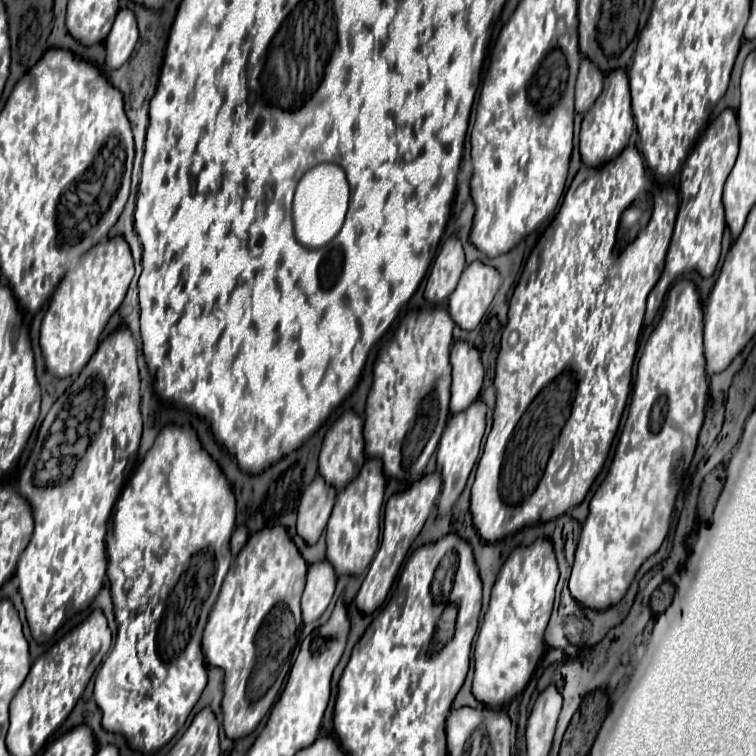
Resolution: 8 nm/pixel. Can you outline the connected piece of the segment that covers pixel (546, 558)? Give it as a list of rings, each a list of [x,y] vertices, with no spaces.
[[[536,539],[530,547],[516,547],[506,559],[494,589],[484,623],[476,637],[474,697],[486,707],[504,707],[528,685],[542,653],[544,631],[552,613],[558,583],[558,565],[552,543]]]

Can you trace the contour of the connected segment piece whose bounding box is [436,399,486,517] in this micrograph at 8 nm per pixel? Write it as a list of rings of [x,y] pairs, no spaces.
[[[478,399],[474,401],[466,411],[452,415],[452,419],[448,419],[448,425],[442,433],[440,445],[438,445],[438,467],[440,467],[440,475],[442,475],[442,493],[438,497],[438,511],[436,517],[444,517],[452,511],[454,503],[458,501],[458,497],[462,495],[466,481],[470,477],[472,467],[476,465],[478,457],[480,457],[480,445],[482,445],[482,437],[486,431],[486,405]]]

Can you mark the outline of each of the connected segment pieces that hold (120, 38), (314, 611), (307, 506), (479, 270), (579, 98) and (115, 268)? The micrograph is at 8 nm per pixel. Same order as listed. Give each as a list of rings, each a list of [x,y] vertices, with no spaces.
[[[122,9],[116,15],[114,27],[106,39],[106,73],[120,69],[132,55],[134,47],[138,43],[138,27],[136,17],[130,9]]]
[[[320,561],[308,567],[308,583],[302,595],[302,617],[306,625],[320,619],[320,615],[328,609],[334,589],[336,573],[328,561]]]
[[[320,475],[304,491],[300,505],[298,505],[296,529],[298,529],[298,535],[308,545],[314,545],[320,539],[322,531],[326,529],[328,517],[330,517],[332,507],[334,507],[336,493],[338,491],[334,487],[330,487]]]
[[[480,261],[470,263],[448,299],[448,313],[460,329],[472,331],[488,311],[500,287],[500,273]]]
[[[582,59],[578,81],[576,81],[576,113],[586,113],[598,99],[604,87],[604,73],[590,63],[590,59]]]
[[[122,237],[98,243],[78,261],[74,269],[66,273],[50,299],[40,331],[40,347],[50,375],[58,379],[76,377],[86,367],[86,363],[98,349],[100,335],[108,319],[124,301],[132,277],[132,253]]]

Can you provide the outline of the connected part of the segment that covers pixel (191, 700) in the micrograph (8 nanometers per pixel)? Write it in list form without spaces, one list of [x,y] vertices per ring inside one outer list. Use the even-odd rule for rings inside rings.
[[[168,425],[160,431],[154,447],[146,453],[146,457],[142,459],[142,463],[138,465],[136,473],[132,475],[132,479],[128,481],[128,485],[124,487],[120,499],[114,505],[114,515],[110,517],[110,525],[108,525],[108,533],[106,533],[106,551],[108,551],[108,581],[110,581],[110,589],[112,589],[112,601],[114,601],[114,615],[116,615],[116,623],[118,623],[118,635],[114,641],[114,647],[110,651],[110,655],[106,657],[104,665],[100,667],[98,675],[96,675],[96,683],[94,683],[94,701],[102,711],[102,727],[110,733],[120,733],[122,737],[126,737],[130,749],[136,751],[146,751],[146,753],[154,753],[158,751],[162,745],[166,745],[176,733],[178,729],[184,727],[190,711],[194,709],[194,705],[198,703],[208,675],[206,675],[206,663],[204,663],[204,655],[202,655],[202,629],[206,625],[208,613],[218,597],[220,585],[230,569],[232,563],[232,555],[230,555],[230,535],[234,531],[234,519],[236,519],[236,499],[232,495],[230,483],[226,481],[226,477],[222,475],[218,463],[202,449],[196,431],[190,425]]]

